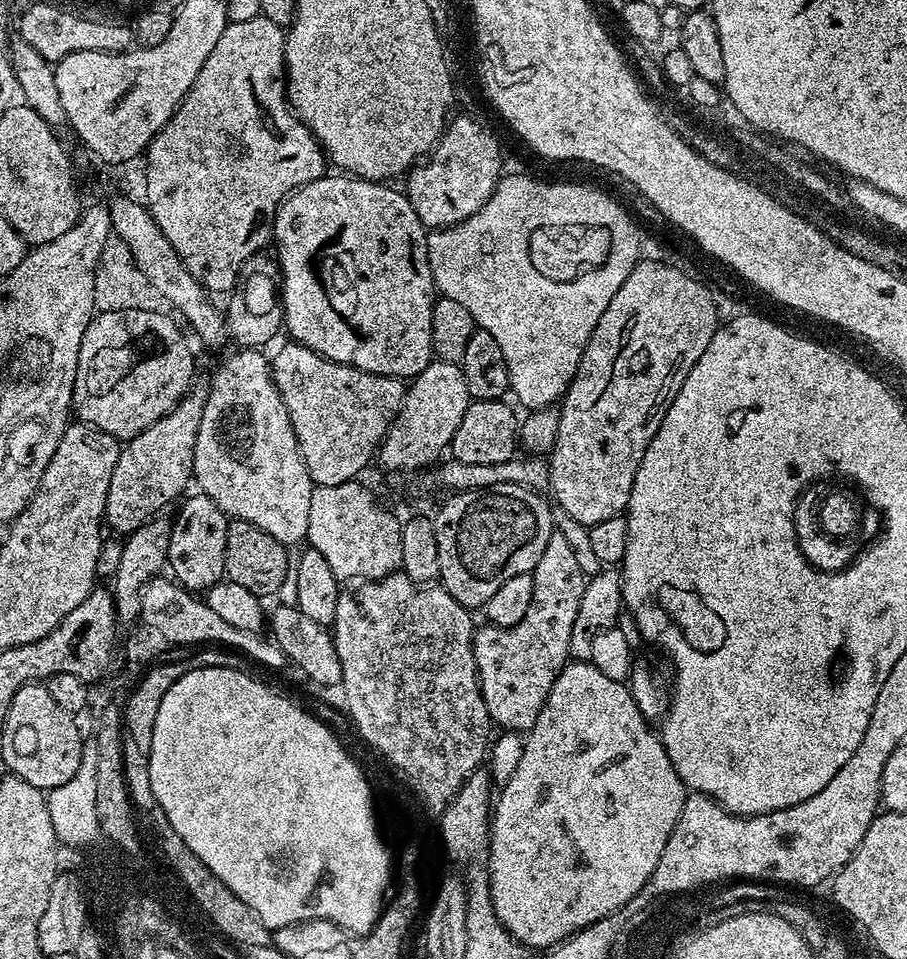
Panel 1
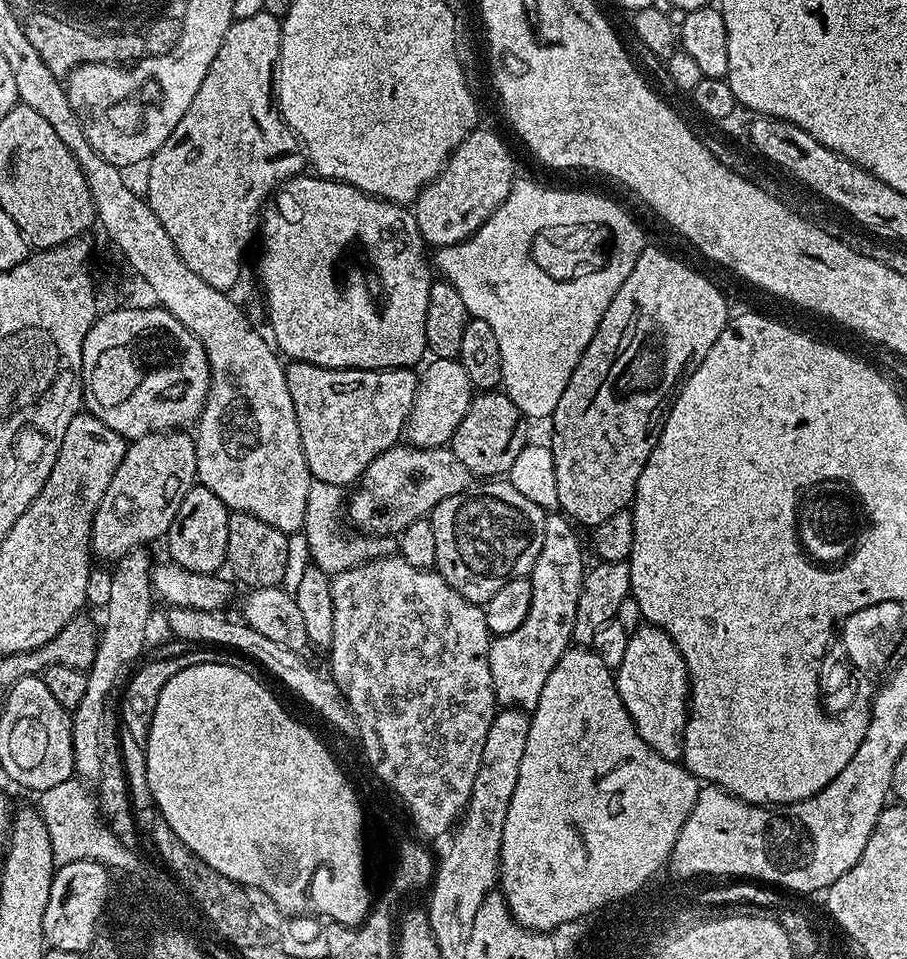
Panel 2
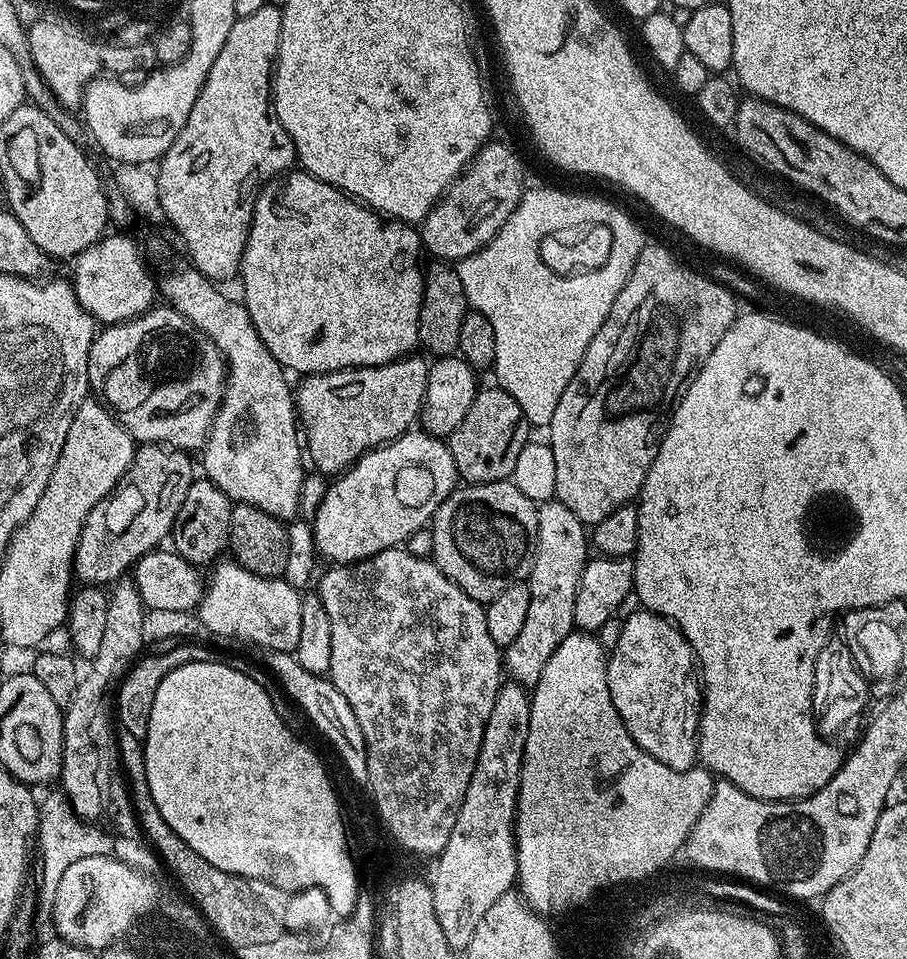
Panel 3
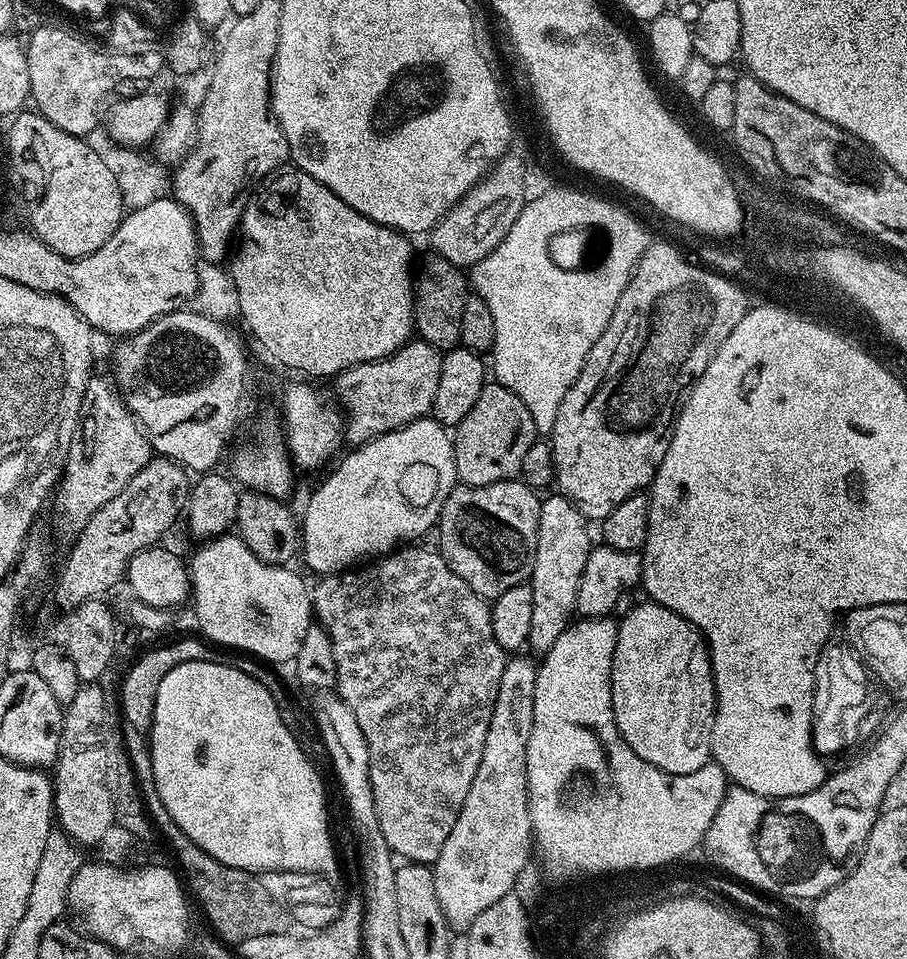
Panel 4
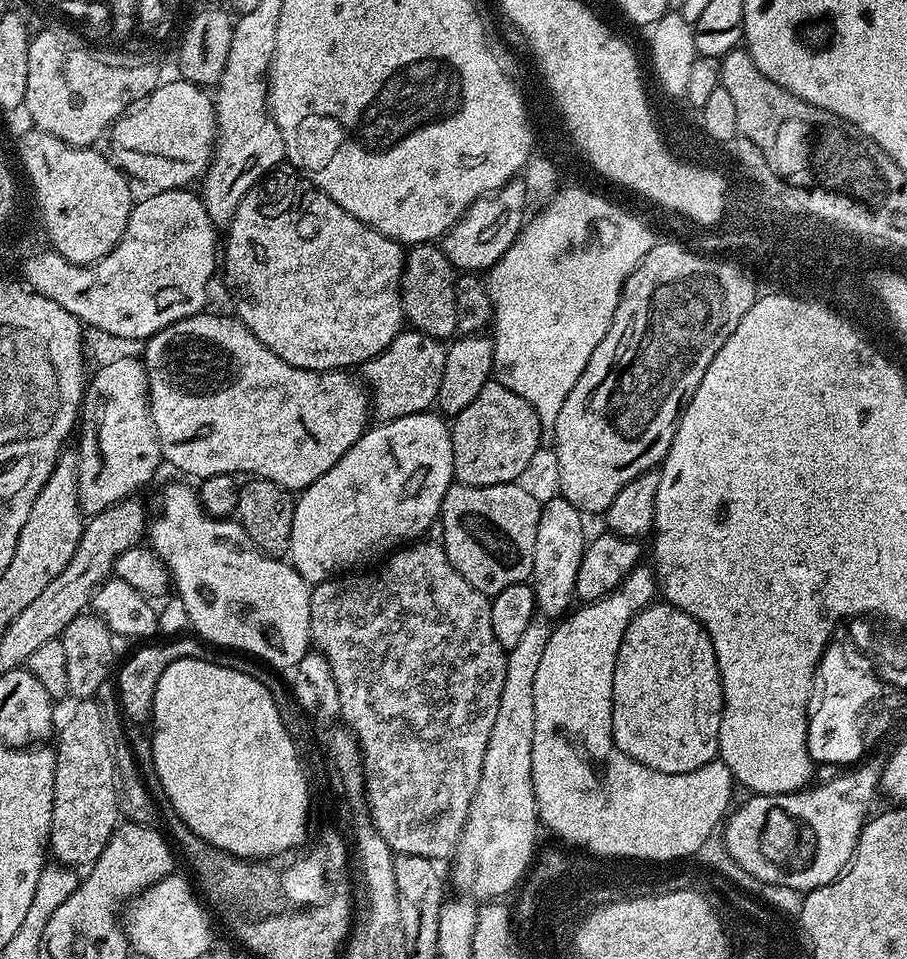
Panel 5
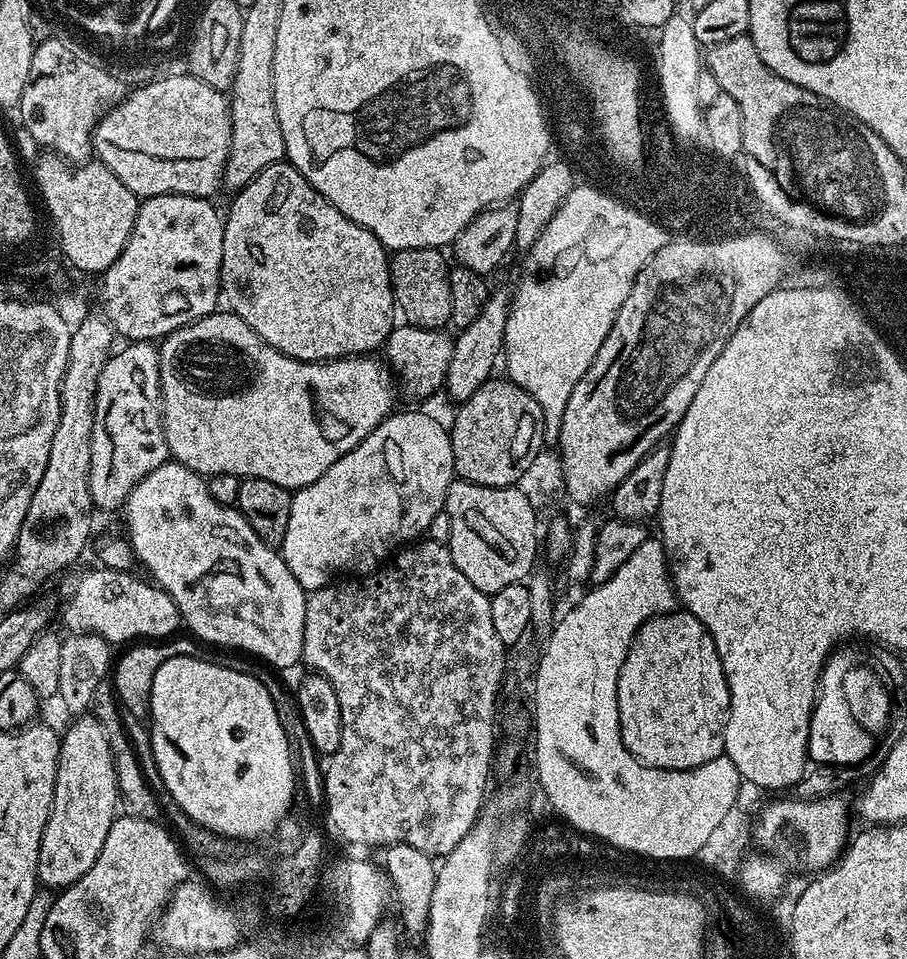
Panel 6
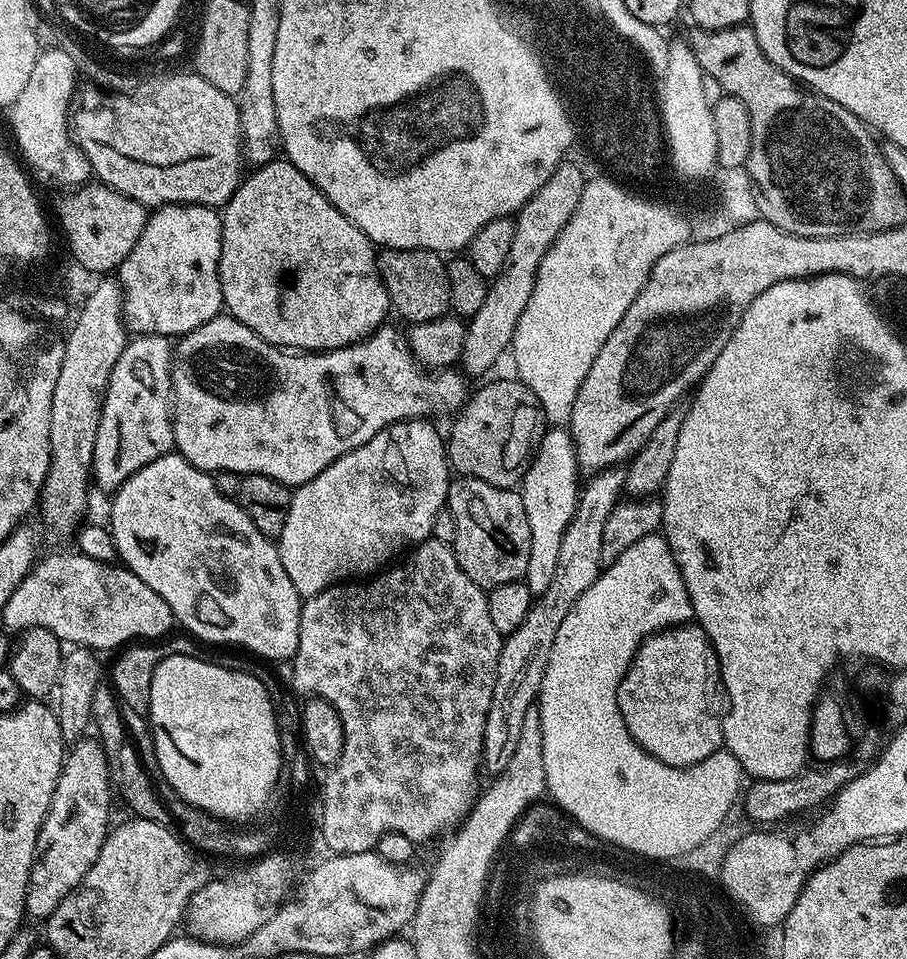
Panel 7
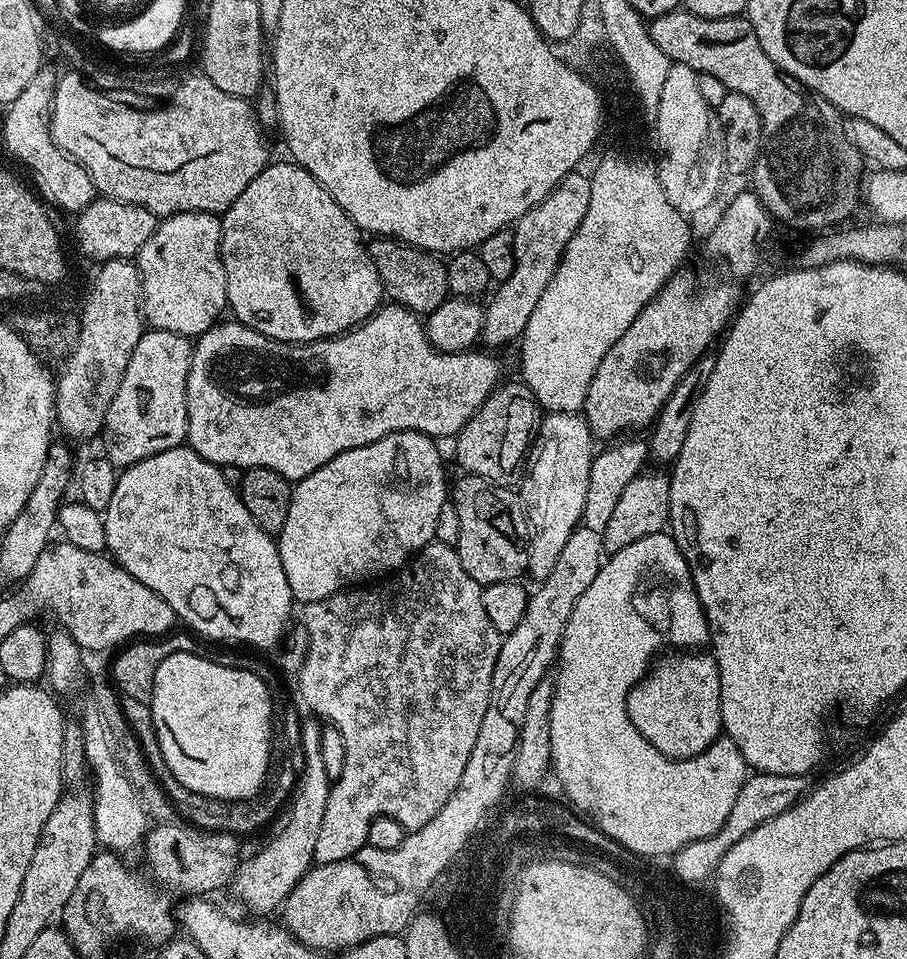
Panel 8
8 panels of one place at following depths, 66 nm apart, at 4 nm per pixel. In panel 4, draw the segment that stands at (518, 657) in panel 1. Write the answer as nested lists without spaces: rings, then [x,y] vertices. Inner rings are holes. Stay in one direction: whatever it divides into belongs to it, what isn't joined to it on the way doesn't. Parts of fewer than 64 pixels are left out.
[[[562,494],[544,496],[538,514],[536,557],[530,583],[534,594],[534,615],[530,621],[527,647],[533,653],[543,654],[558,642],[558,636],[573,623],[578,598],[578,582],[582,582],[582,569],[586,567],[588,552],[594,540],[588,537],[589,521]]]

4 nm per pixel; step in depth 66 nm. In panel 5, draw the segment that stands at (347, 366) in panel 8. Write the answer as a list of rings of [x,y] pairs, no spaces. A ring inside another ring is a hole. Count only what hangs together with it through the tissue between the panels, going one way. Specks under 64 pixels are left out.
[[[201,314],[199,316],[188,316],[184,320],[174,322],[162,330],[158,330],[153,336],[148,337],[143,345],[144,369],[148,375],[148,409],[152,411],[152,425],[156,431],[156,436],[160,439],[160,454],[165,461],[168,460],[180,472],[185,472],[188,476],[203,478],[206,476],[217,476],[218,474],[241,474],[248,472],[253,477],[261,480],[272,480],[278,486],[289,490],[303,490],[310,487],[369,427],[370,421],[370,396],[366,391],[365,385],[360,384],[344,370],[334,372],[315,372],[314,370],[302,370],[282,362],[265,346],[258,342],[258,338],[250,331],[243,322],[235,315],[229,316],[208,316]]]

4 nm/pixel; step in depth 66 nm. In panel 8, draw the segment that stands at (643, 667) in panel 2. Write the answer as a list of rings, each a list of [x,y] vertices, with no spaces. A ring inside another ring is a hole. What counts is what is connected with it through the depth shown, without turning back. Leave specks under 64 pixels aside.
[[[674,652],[659,657],[650,673],[629,689],[627,713],[635,729],[663,756],[685,760],[704,753],[720,738],[720,694],[720,671],[715,659],[702,652]]]

